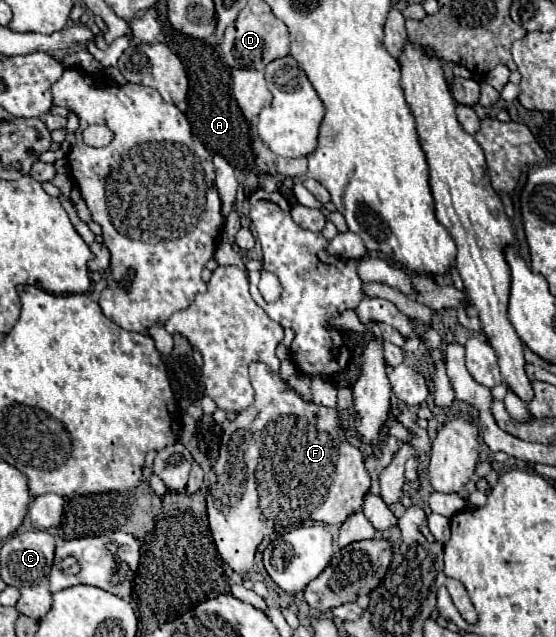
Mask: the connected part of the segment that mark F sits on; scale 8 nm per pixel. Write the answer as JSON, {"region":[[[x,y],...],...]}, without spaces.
{"region":[[[261,362],[249,366],[255,402],[237,414],[233,422],[223,424],[219,458],[213,466],[217,484],[207,492],[207,518],[213,542],[221,558],[239,574],[251,570],[257,546],[267,534],[273,534],[273,518],[289,518],[289,526],[309,520],[325,524],[343,524],[345,518],[359,512],[363,496],[369,490],[369,474],[363,464],[363,454],[355,448],[343,430],[341,412],[353,404],[351,386],[341,386],[341,396],[335,408],[305,402],[297,392],[291,392],[285,380],[267,370]]]}

